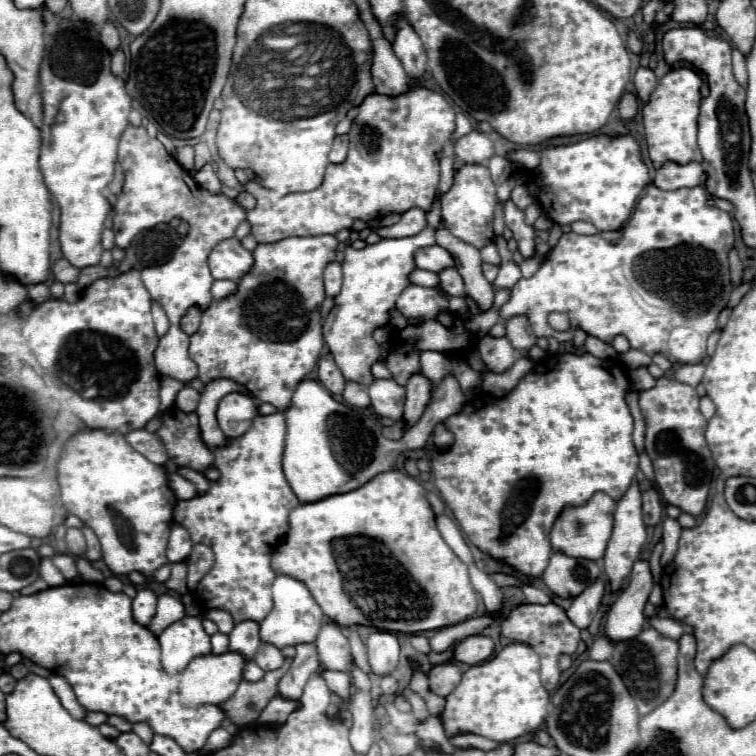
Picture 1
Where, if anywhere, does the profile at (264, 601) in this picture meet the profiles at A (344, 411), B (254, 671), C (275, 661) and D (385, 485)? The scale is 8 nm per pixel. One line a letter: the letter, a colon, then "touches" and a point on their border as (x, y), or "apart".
A: touches (281, 460)
B: apart
C: apart
D: touches (270, 560)

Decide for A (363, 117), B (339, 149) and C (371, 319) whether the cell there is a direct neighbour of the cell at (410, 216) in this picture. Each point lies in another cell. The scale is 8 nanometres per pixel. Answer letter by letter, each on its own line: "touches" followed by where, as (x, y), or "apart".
A: touches (414, 207)
B: apart
C: touches (409, 235)

